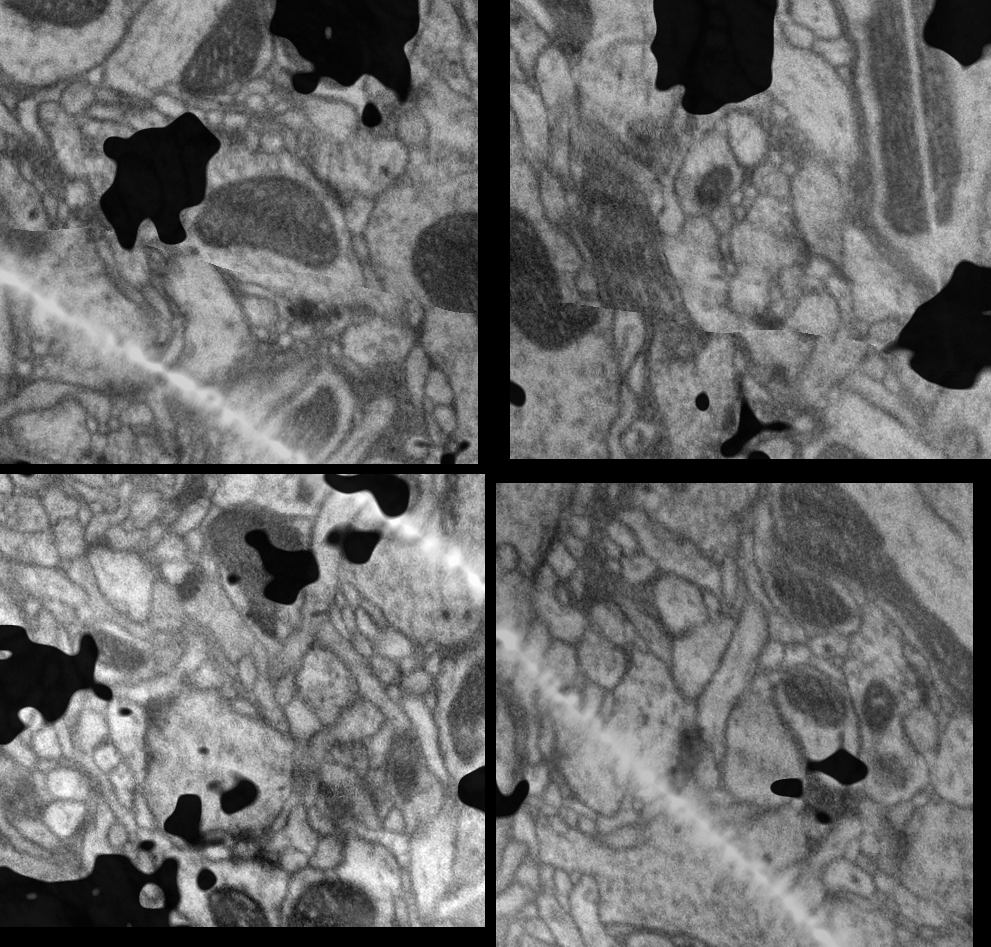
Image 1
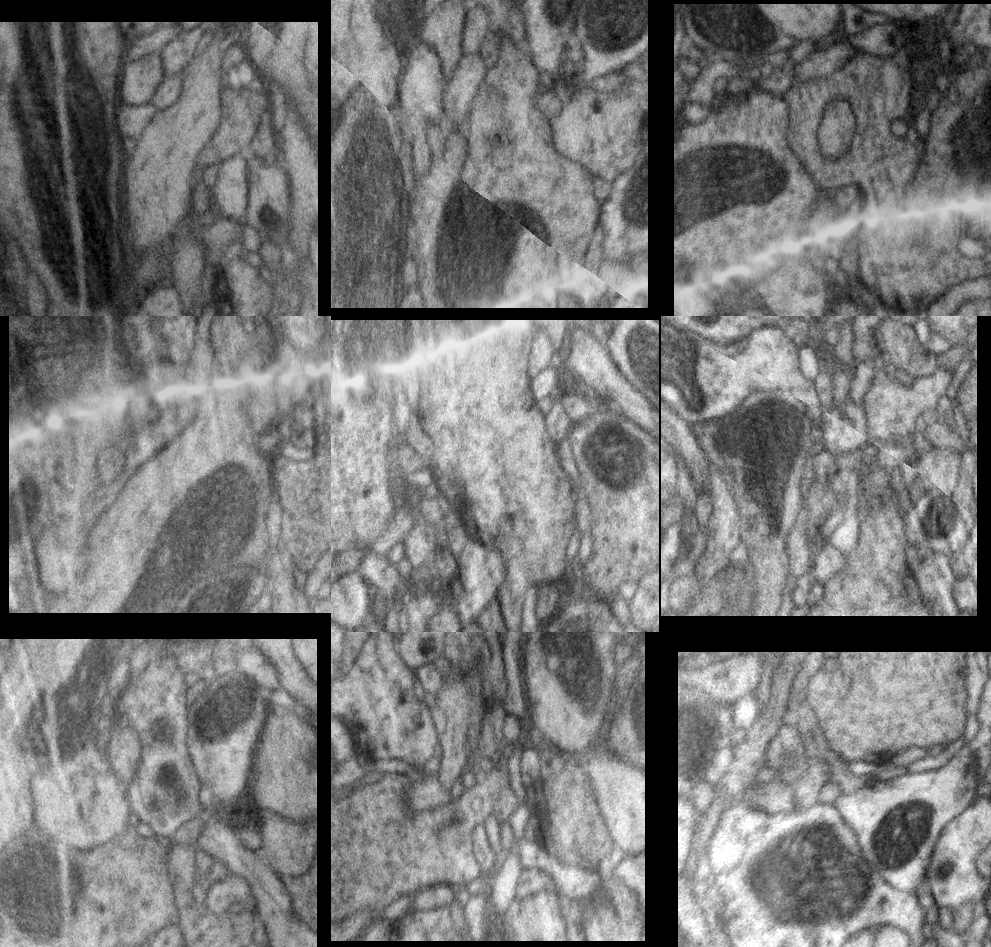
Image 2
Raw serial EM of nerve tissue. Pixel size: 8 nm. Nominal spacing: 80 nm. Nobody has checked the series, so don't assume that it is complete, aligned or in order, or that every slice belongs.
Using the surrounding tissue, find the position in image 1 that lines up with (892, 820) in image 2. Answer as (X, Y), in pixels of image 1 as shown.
(248, 903)

